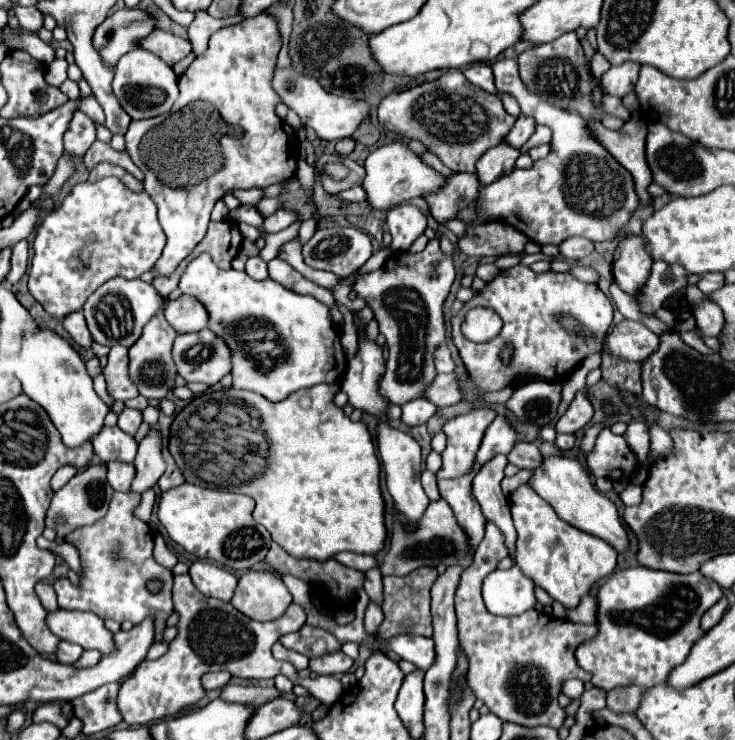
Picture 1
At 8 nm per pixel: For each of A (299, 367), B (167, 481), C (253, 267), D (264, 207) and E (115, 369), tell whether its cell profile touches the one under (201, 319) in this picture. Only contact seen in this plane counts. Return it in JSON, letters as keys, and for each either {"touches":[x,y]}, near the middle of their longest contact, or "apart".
{"A":{"touches":[202,303]},"B":"apart","C":"apart","D":"apart","E":"apart"}

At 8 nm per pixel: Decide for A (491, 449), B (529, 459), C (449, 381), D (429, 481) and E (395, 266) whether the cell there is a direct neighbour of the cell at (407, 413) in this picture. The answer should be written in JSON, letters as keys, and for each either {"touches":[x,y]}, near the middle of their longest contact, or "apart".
{"A":"apart","B":"apart","C":{"touches":[431,402]},"D":"apart","E":{"touches":[411,400]}}

